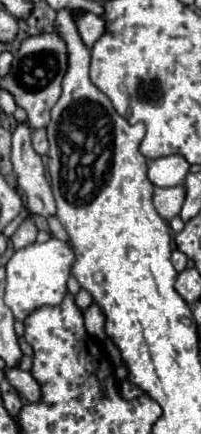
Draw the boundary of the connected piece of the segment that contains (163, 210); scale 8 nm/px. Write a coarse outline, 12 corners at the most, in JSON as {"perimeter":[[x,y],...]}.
{"perimeter":[[183,185],[157,187],[153,205],[165,221],[179,215]]}

